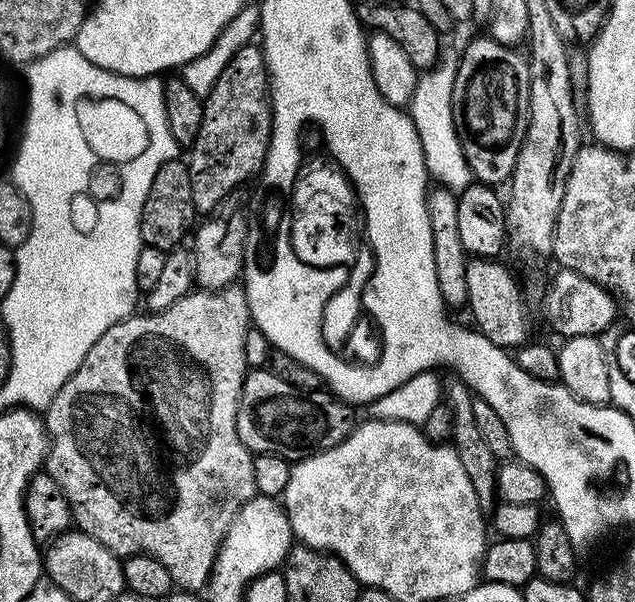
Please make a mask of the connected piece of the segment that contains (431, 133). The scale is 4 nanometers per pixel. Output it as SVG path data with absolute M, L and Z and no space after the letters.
M441 46L440 55L436 58L436 66L429 67L416 80L414 97L406 110L414 121L414 129L418 129L418 141L422 141L424 164L429 176L439 181L450 191L465 191L474 182L472 170L466 161L466 153L462 153L460 138L454 125L454 77L456 67L460 63L460 51L457 48Z

